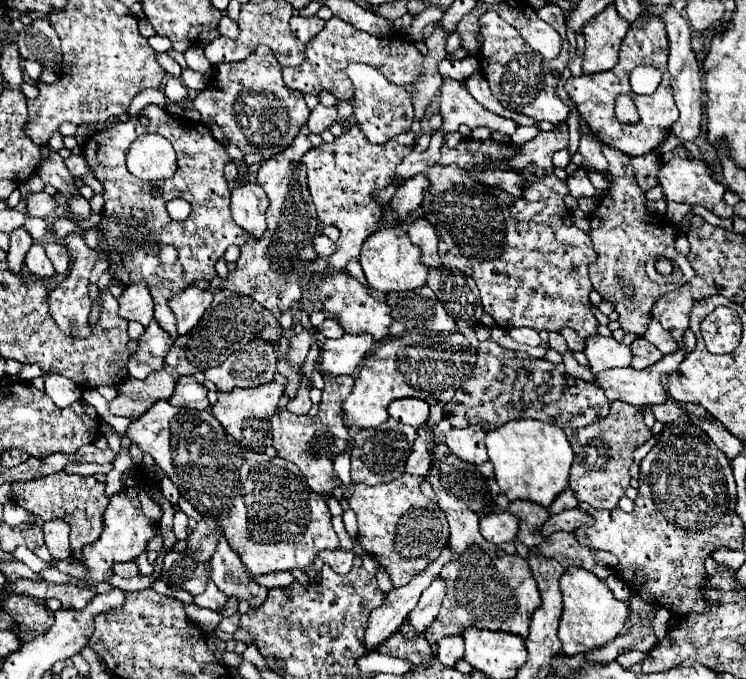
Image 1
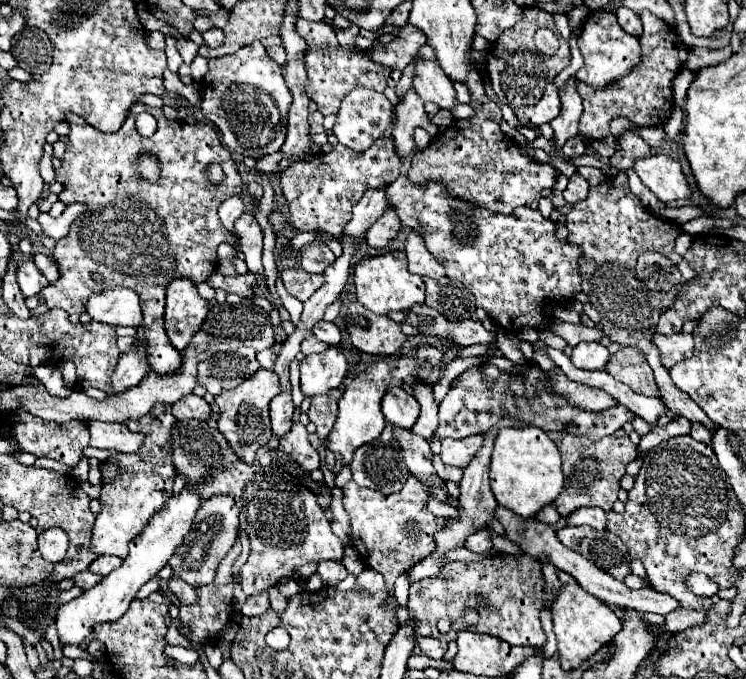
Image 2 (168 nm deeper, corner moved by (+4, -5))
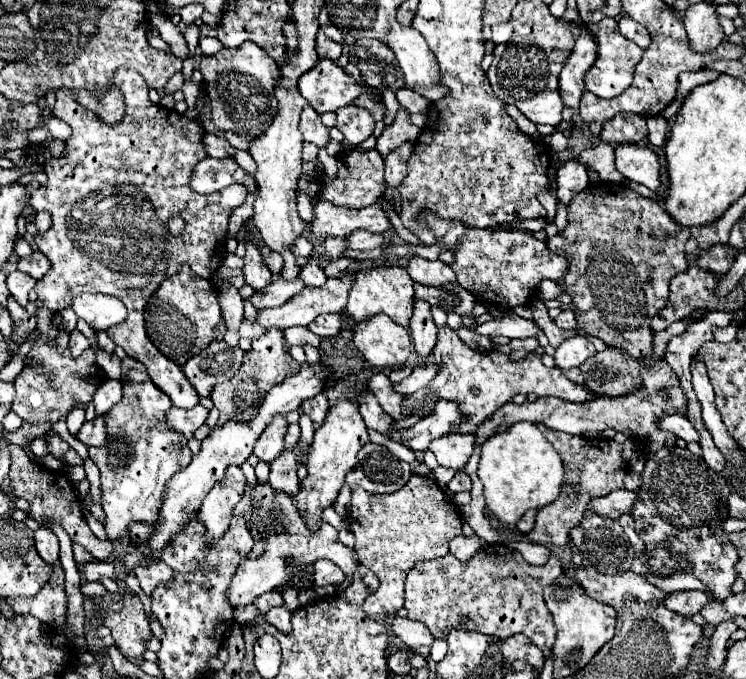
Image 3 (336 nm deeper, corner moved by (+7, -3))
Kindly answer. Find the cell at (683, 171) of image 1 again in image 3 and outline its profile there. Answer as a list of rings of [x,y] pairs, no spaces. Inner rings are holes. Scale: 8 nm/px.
[[[623,144],[615,148],[615,164],[617,170],[633,182],[647,186],[657,192],[661,188],[661,172],[659,158],[651,148],[639,148],[633,144]]]

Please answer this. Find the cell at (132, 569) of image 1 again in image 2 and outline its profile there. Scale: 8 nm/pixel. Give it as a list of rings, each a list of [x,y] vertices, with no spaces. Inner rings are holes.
[[[98,556],[98,558],[88,566],[88,570],[94,572],[94,574],[106,576],[106,574],[110,574],[112,570],[116,570],[120,564],[122,564],[122,560],[116,558],[116,556]]]

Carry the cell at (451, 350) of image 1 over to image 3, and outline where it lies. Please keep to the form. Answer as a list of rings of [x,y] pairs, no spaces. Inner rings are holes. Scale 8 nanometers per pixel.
[[[355,398],[337,400],[337,404],[329,410],[323,426],[315,432],[309,460],[307,460],[307,478],[301,482],[301,490],[295,496],[297,508],[303,512],[305,522],[311,530],[317,530],[321,524],[321,510],[331,506],[345,484],[345,474],[355,468],[357,452],[369,440],[369,430],[359,414],[359,402]]]

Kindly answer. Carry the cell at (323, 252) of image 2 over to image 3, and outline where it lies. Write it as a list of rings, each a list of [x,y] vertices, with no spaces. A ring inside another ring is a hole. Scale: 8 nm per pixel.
[[[317,254],[311,256],[309,262],[301,268],[301,278],[303,278],[303,282],[305,282],[307,286],[313,286],[313,288],[319,288],[319,286],[325,284],[327,276],[325,276],[325,272],[323,272],[323,268],[321,268],[321,260],[319,260]]]

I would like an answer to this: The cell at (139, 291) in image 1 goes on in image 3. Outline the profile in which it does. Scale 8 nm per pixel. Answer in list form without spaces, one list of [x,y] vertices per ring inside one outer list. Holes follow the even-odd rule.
[[[81,294],[73,298],[75,314],[83,318],[93,330],[107,330],[125,320],[127,308],[117,296]]]

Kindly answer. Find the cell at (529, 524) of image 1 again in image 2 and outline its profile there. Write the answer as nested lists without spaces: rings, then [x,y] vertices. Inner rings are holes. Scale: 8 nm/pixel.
[[[496,508],[494,510],[494,516],[502,522],[504,530],[506,530],[506,536],[526,554],[534,556],[534,558],[548,558],[558,570],[564,570],[568,574],[572,574],[578,584],[594,594],[596,598],[600,598],[602,602],[608,602],[608,604],[614,604],[614,606],[620,606],[620,608],[634,608],[634,610],[640,610],[640,612],[656,612],[656,614],[670,614],[672,610],[678,610],[680,608],[680,602],[672,600],[672,596],[668,594],[662,594],[662,592],[656,592],[652,590],[652,586],[644,586],[640,590],[632,590],[628,588],[624,582],[612,578],[610,574],[606,574],[604,570],[600,570],[598,566],[594,566],[590,560],[586,560],[582,554],[576,554],[574,550],[568,550],[558,538],[556,538],[556,532],[552,526],[548,524],[542,524],[542,522],[536,522],[534,518],[520,518],[516,516],[514,512],[510,512],[508,508]]]

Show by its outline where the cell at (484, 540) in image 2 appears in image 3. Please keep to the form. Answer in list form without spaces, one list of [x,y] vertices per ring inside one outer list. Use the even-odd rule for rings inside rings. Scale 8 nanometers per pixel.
[[[457,536],[449,544],[449,552],[459,560],[471,560],[481,548],[485,548],[485,540],[479,536]]]

